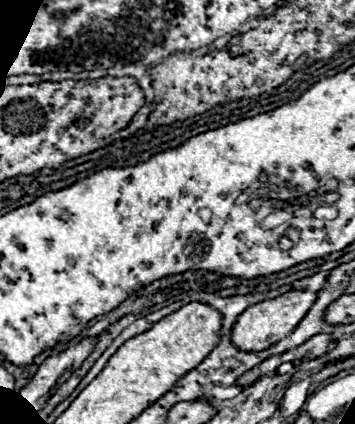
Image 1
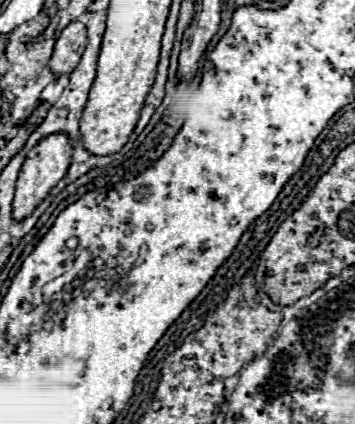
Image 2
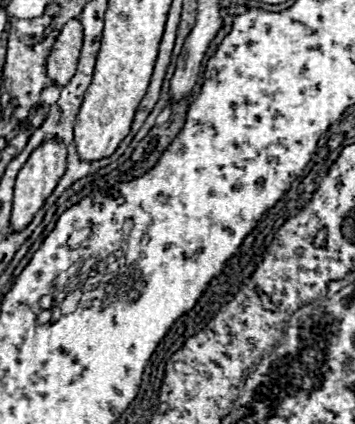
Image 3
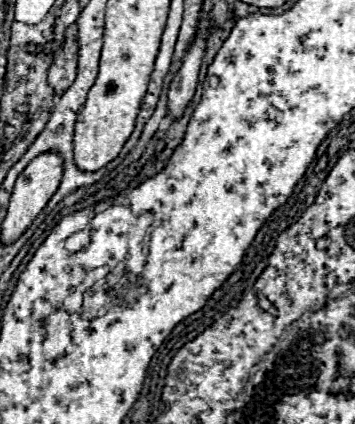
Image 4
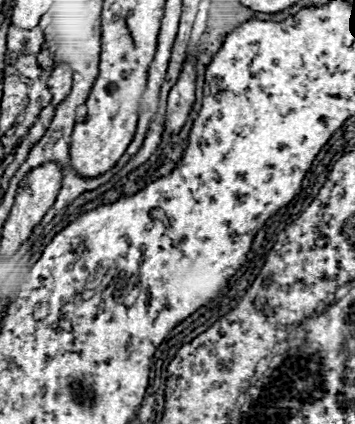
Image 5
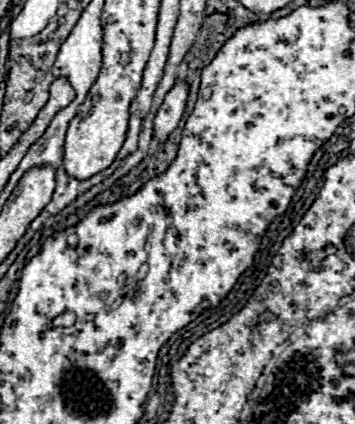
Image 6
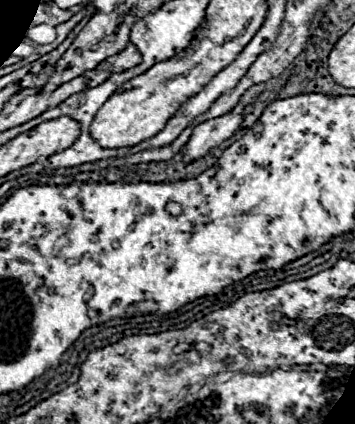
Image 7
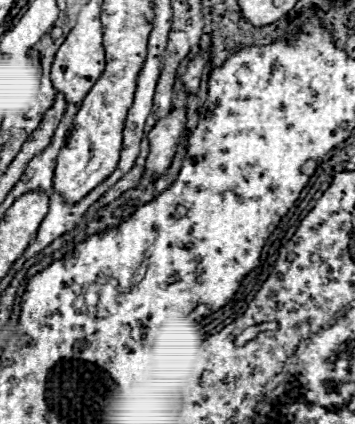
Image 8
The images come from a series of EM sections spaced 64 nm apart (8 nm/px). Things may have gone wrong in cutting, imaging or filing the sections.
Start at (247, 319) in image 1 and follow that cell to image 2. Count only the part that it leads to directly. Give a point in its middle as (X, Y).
(47, 164)

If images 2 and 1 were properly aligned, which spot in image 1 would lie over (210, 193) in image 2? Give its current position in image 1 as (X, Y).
(144, 213)

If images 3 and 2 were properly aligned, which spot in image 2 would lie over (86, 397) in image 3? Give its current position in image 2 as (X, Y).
(90, 400)

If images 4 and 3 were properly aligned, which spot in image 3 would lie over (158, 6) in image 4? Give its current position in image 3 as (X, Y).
(157, 8)

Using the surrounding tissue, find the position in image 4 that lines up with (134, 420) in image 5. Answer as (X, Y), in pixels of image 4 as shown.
(134, 418)

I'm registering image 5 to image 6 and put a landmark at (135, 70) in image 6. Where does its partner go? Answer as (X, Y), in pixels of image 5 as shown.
(136, 70)

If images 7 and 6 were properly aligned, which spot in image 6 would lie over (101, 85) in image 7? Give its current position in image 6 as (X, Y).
(50, 132)

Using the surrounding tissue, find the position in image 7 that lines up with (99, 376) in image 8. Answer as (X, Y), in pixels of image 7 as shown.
(29, 311)

